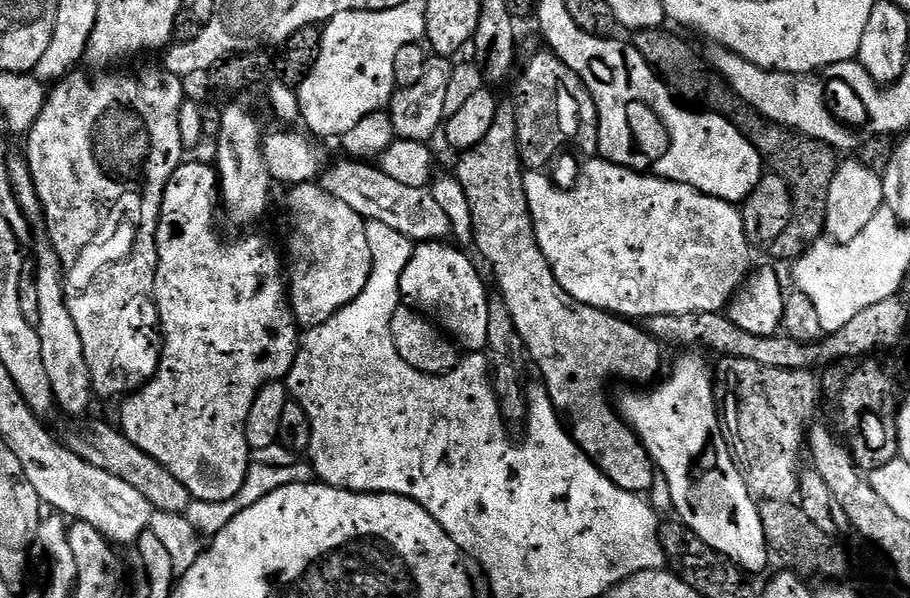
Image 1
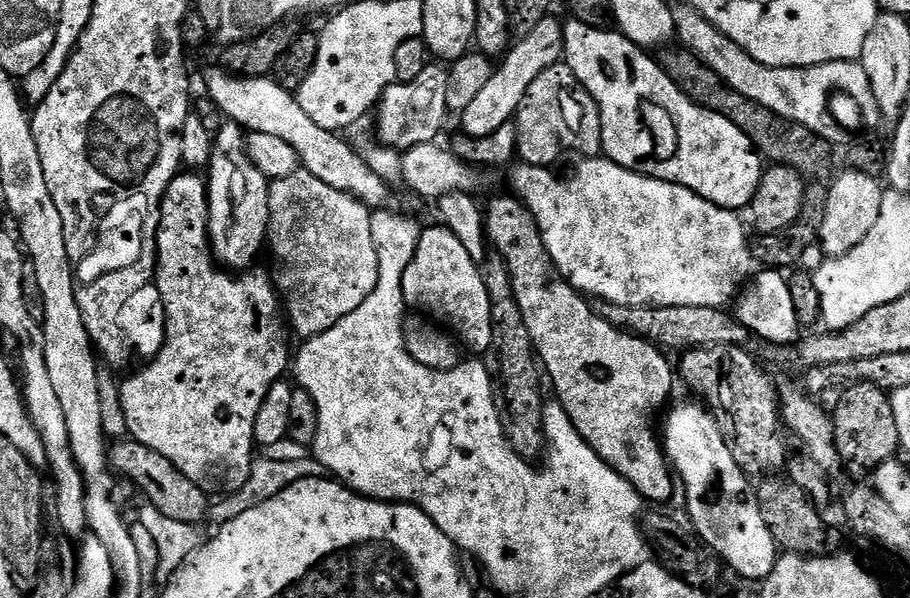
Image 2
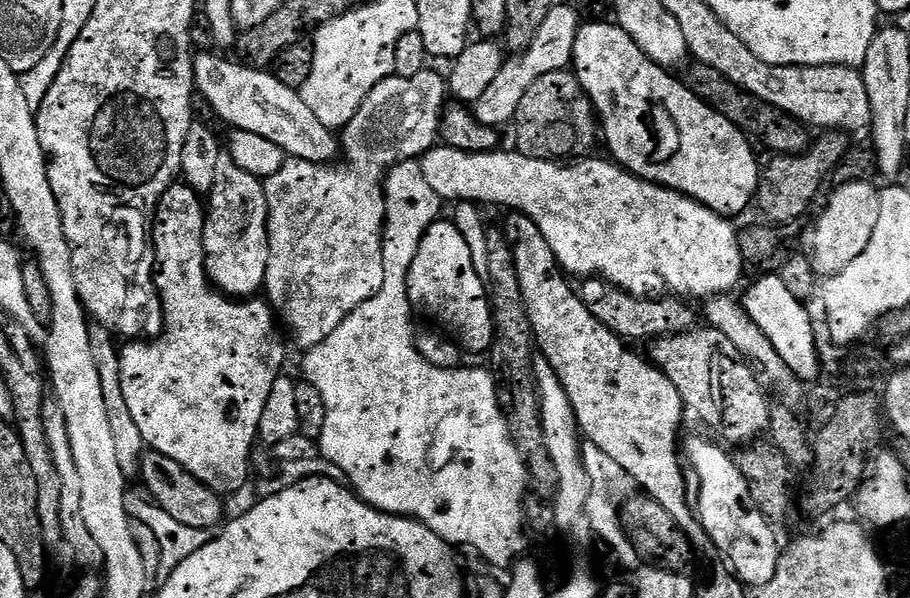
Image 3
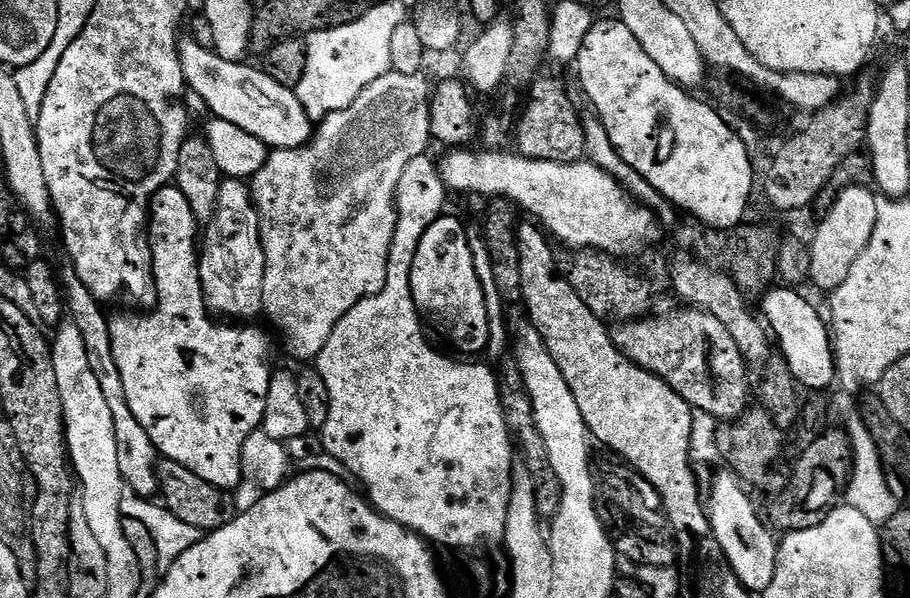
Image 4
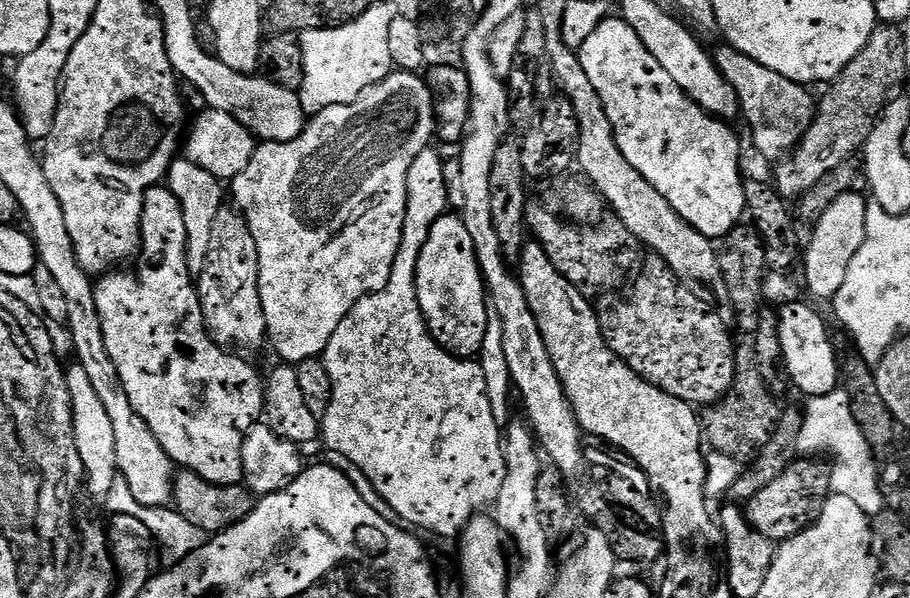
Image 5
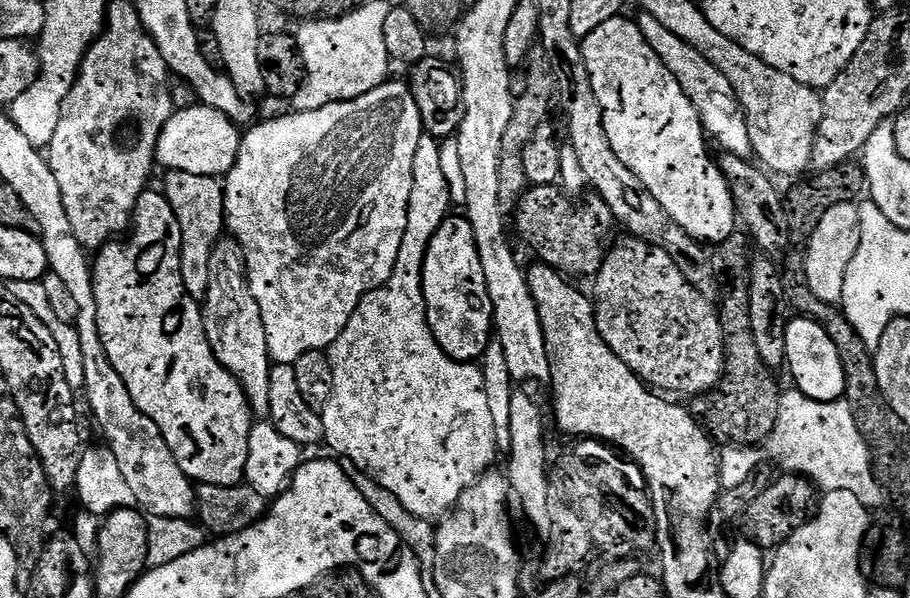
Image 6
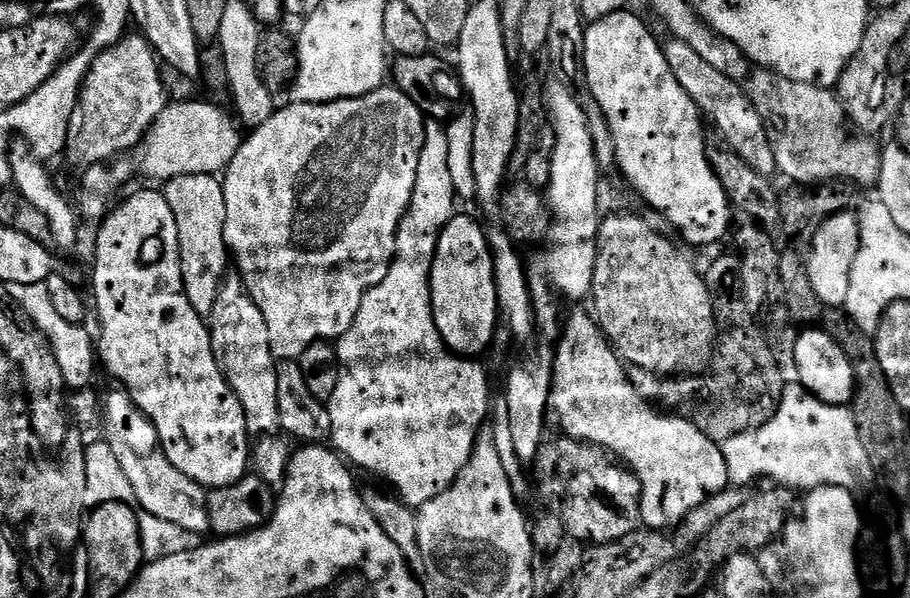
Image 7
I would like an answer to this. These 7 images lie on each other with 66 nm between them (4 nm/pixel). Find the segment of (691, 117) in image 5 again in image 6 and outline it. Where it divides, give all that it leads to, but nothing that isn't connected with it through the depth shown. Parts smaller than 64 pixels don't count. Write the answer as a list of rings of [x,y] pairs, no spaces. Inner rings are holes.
[[[623,15],[610,18],[610,22],[602,22],[602,26],[594,30],[594,34],[585,36],[582,40],[586,70],[590,74],[594,94],[604,111],[604,125],[608,128],[610,142],[618,158],[626,162],[626,166],[640,179],[642,186],[646,186],[646,190],[650,190],[650,194],[658,198],[662,210],[666,210],[666,214],[670,214],[670,218],[674,218],[674,222],[678,222],[678,226],[682,226],[686,234],[705,245],[718,245],[737,231],[737,207],[719,163],[714,156],[712,160],[708,153],[709,141],[706,139],[703,119],[682,86],[678,86],[678,78],[674,78],[662,58],[654,54],[639,23],[635,19],[624,19]]]

